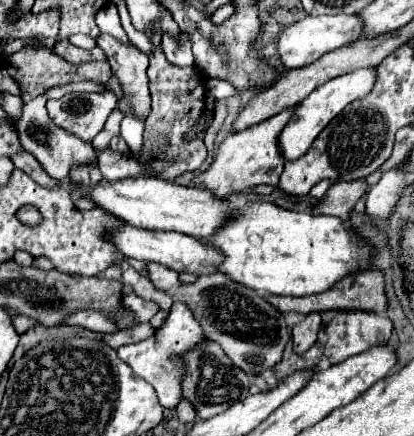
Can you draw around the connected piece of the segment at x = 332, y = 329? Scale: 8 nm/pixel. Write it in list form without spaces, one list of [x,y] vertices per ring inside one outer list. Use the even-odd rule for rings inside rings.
[[[343,311],[323,327],[323,333],[327,335],[325,357],[333,365],[371,349],[371,345],[383,345],[383,341],[389,341],[393,323],[377,313]]]

